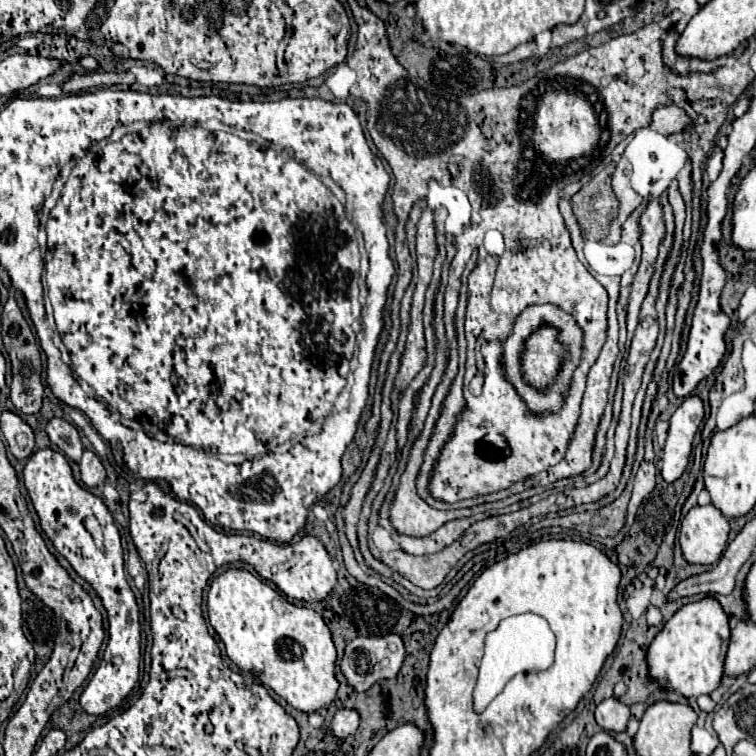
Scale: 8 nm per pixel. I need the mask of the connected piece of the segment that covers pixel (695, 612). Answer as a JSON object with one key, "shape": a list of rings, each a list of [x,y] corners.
{"shape":[[[713,596],[685,604],[671,616],[671,620],[651,642],[647,650],[649,676],[669,684],[673,690],[681,692],[687,698],[711,694],[723,678],[723,662],[729,646],[729,636],[729,616]]]}

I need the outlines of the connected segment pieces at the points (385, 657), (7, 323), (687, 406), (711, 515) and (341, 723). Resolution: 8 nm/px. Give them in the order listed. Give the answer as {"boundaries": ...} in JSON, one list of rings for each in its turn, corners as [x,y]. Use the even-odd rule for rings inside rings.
{"boundaries":[[[[397,634],[359,636],[359,638],[351,640],[345,648],[345,654],[341,660],[341,672],[355,692],[365,692],[379,680],[395,678],[403,664],[403,658],[405,658],[405,646]]],[[[9,298],[3,312],[1,312],[1,338],[5,344],[5,350],[11,360],[13,370],[13,382],[11,382],[11,402],[19,414],[37,414],[41,410],[43,400],[43,384],[41,384],[41,354],[35,342],[35,336],[27,324],[27,320],[21,314],[21,308],[17,306],[15,298]]],[[[689,396],[675,410],[669,422],[669,436],[661,456],[661,476],[665,482],[675,482],[681,478],[689,464],[691,442],[703,420],[705,408],[701,398]]],[[[713,504],[691,508],[679,528],[679,544],[691,564],[717,562],[725,550],[727,536],[729,520]]],[[[339,710],[331,720],[331,734],[337,738],[351,736],[359,726],[359,714],[355,710]]]]}

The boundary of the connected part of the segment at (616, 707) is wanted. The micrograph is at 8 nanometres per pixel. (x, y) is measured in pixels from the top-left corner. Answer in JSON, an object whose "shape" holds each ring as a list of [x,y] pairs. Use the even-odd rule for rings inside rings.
{"shape":[[[611,696],[597,704],[595,720],[607,732],[623,732],[629,720],[629,706],[623,704],[617,696]]]}

